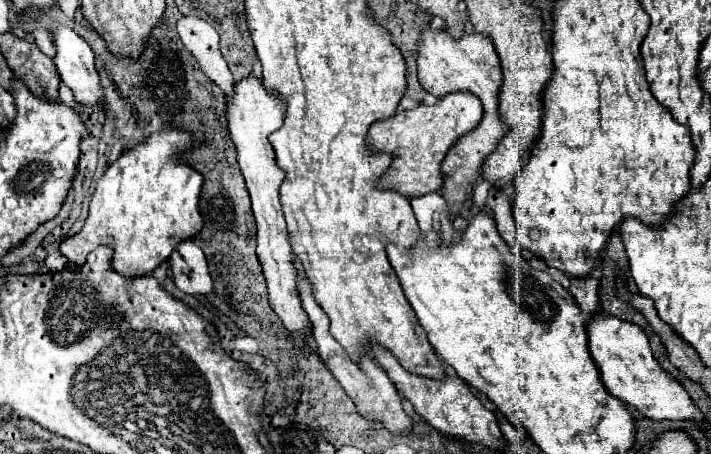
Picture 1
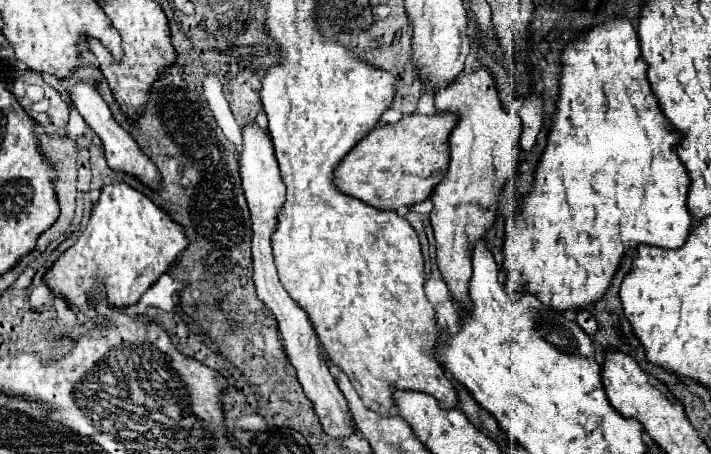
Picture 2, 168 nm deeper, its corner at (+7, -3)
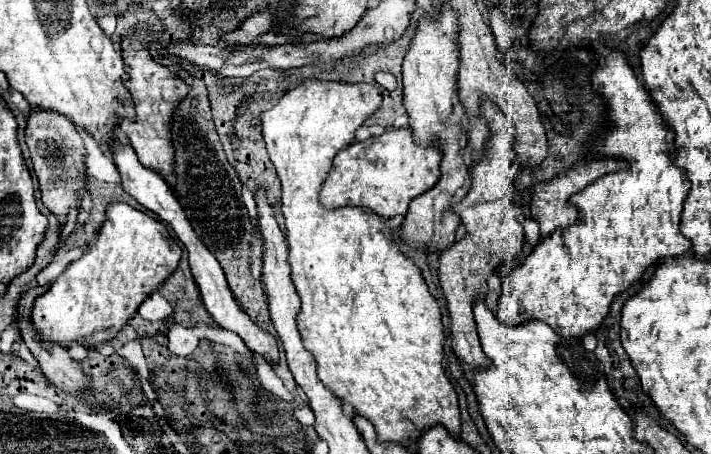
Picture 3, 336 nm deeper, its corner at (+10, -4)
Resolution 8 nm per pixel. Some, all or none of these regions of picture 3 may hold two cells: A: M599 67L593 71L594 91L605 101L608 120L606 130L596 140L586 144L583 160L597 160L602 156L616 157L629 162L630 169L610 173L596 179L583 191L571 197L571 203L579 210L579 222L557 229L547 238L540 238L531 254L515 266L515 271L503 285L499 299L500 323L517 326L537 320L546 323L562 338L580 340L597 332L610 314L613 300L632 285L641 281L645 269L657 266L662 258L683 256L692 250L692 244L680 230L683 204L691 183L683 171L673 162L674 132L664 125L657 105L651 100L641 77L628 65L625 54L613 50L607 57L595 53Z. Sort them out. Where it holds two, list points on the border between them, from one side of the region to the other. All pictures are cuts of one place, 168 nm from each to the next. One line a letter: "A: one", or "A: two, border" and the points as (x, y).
A: one

